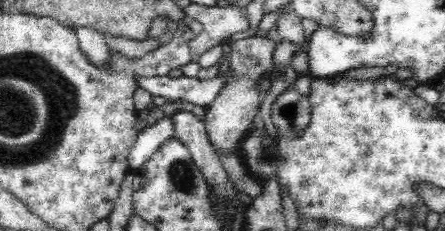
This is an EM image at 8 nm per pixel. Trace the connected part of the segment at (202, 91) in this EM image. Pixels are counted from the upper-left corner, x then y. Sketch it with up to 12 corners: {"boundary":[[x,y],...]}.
{"boundary":[[136,78],[152,97],[207,108],[230,81]]}

